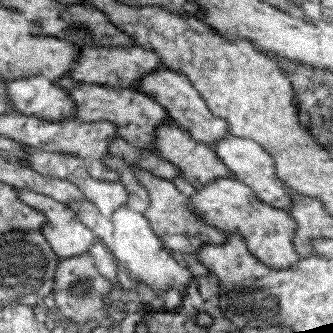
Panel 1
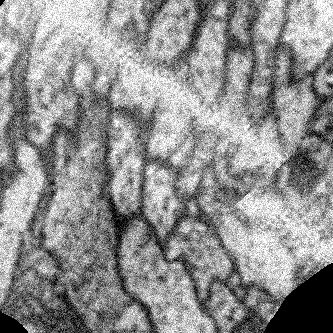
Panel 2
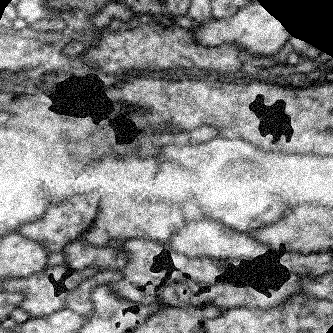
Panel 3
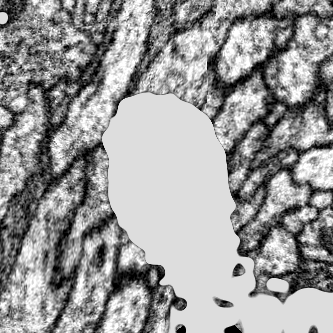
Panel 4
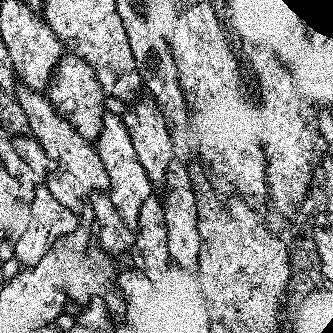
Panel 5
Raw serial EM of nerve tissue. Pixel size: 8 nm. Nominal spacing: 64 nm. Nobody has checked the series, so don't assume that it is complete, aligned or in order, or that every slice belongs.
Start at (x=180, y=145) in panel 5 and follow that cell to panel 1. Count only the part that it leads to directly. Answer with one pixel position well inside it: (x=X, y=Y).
(x=12, y=44)

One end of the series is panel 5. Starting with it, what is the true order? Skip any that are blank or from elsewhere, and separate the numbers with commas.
5, 3, 2, 1, 4

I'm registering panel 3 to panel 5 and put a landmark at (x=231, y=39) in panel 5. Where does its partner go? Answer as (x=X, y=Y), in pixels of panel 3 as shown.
(x=226, y=78)

